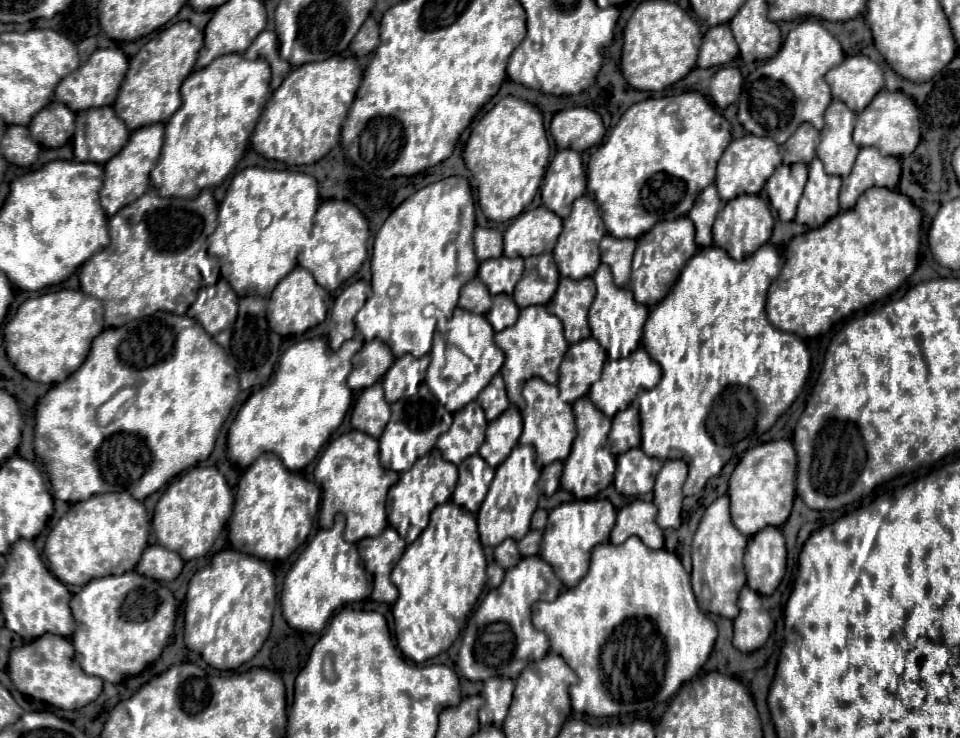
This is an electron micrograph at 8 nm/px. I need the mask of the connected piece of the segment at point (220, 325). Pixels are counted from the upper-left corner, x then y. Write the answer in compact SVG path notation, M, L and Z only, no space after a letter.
M220 279L209 287L202 287L198 299L186 313L188 317L196 319L210 335L216 335L236 321L238 315L238 297L232 287Z

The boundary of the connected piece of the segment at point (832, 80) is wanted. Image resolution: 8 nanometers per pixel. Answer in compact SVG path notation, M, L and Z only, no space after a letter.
M866 55L846 57L842 65L824 75L832 97L844 101L854 113L860 113L874 95L884 89L884 71Z

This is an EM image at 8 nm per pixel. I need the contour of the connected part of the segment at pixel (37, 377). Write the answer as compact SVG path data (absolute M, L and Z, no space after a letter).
M62 289L26 299L4 327L6 353L12 365L32 381L60 383L84 363L92 339L104 329L102 301L76 289Z

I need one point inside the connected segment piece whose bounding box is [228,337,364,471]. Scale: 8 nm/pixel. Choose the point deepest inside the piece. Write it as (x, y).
(294, 415)

